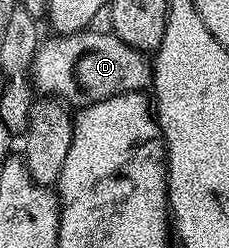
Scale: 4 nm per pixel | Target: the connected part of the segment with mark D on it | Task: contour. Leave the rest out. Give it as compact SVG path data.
M96 28L77 34L61 34L40 41L32 57L29 82L43 96L68 100L77 96L88 103L106 102L115 94L143 92L153 82L153 62L144 51L125 44L114 32L102 34Z

